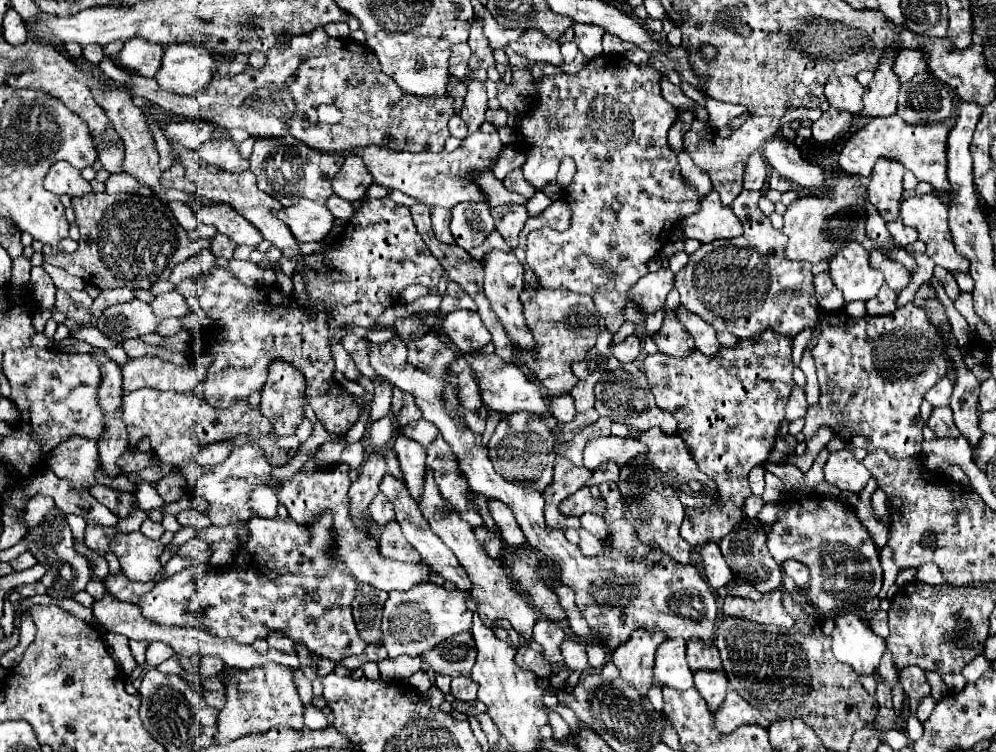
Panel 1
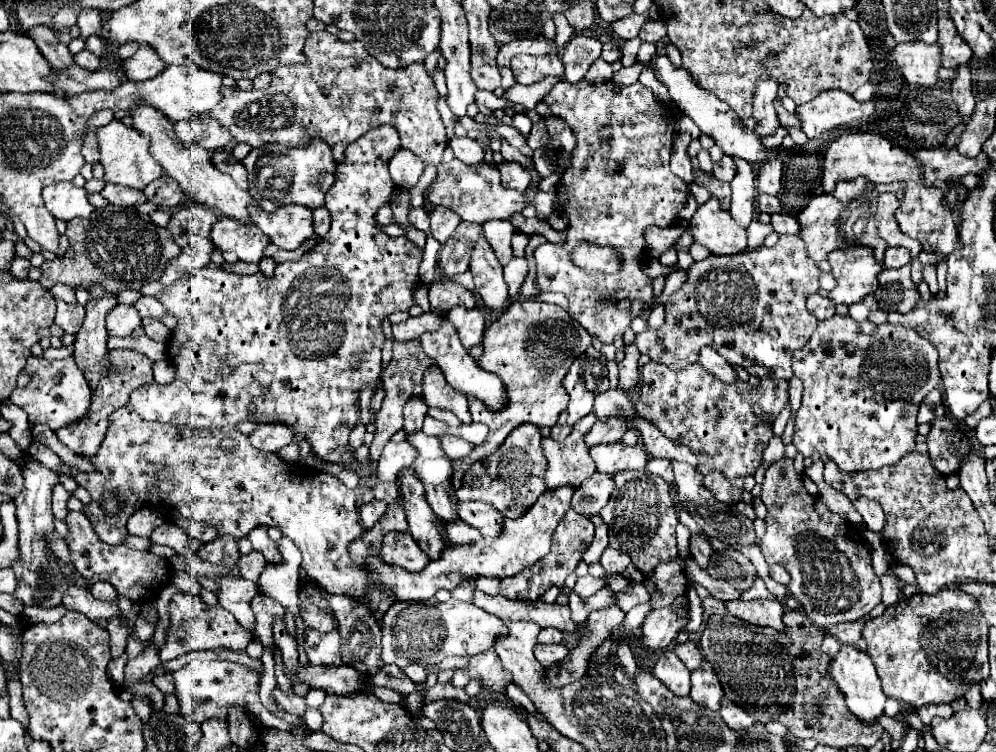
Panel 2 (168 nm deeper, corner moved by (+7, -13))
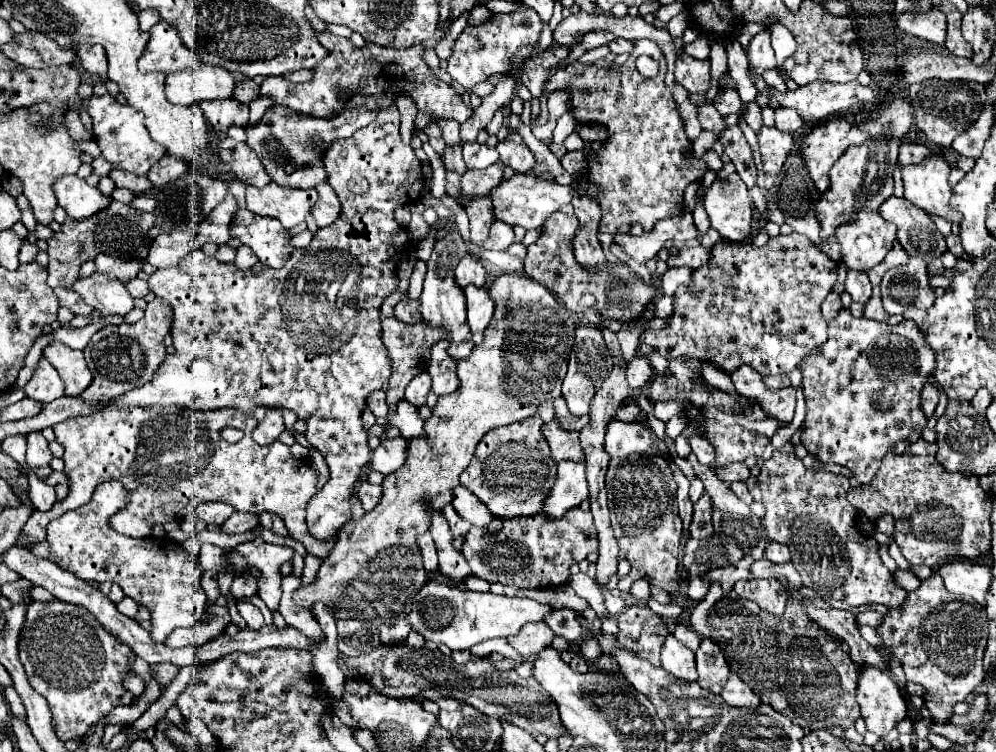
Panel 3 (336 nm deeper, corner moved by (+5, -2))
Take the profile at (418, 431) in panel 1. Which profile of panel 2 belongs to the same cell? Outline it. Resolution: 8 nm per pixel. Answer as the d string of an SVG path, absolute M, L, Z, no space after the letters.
M408 440L398 442L398 444L388 442L382 450L380 460L378 460L376 474L384 482L394 482L398 470L412 466L414 460L416 460L416 448L412 448L412 444L408 444Z

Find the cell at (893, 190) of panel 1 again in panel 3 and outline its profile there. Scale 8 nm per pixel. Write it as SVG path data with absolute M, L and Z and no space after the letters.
M904 197L886 199L878 211L886 221L900 227L898 241L910 257L920 257L924 253L942 255L948 251L946 239L936 229L934 221Z

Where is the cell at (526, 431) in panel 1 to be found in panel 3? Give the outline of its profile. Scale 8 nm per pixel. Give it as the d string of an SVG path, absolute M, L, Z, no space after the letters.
M530 417L492 429L482 437L470 465L460 475L460 483L470 489L490 509L492 515L532 517L542 509L544 499L556 481L556 463L540 429L540 417Z

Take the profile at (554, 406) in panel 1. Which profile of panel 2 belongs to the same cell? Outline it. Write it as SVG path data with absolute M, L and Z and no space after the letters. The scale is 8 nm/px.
M562 412L562 414L558 416L558 422L556 422L556 426L552 428L552 434L550 434L550 436L552 436L554 440L558 440L558 442L562 442L562 440L564 440L564 438L570 434L570 430L572 430L572 428L568 426L566 418L568 418L568 416L566 416L566 412Z

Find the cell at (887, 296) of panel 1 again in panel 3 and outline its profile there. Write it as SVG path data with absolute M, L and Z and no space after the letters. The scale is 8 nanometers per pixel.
M848 269L846 291L852 295L854 301L866 303L870 299L870 281L868 281L868 275L866 273L858 273L856 269Z

